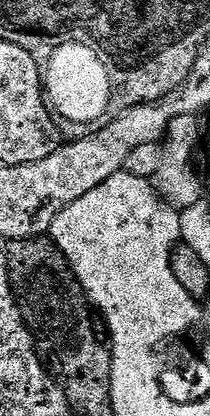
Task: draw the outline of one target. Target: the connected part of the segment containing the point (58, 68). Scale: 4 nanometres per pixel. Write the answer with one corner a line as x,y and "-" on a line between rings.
81,43
61,44
48,57
43,82
45,94
52,109
60,116
75,124
100,121
109,109
112,100
112,84
106,67
95,54

